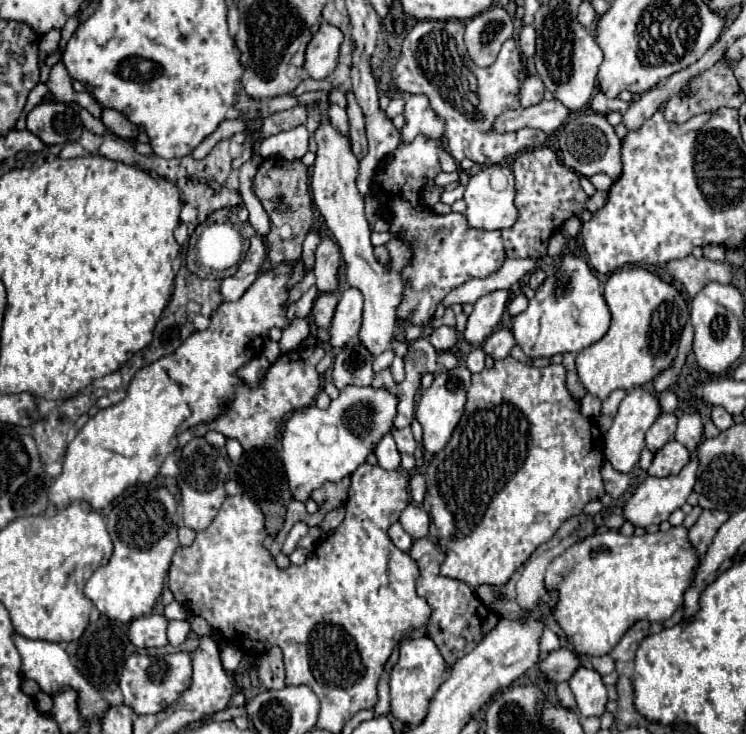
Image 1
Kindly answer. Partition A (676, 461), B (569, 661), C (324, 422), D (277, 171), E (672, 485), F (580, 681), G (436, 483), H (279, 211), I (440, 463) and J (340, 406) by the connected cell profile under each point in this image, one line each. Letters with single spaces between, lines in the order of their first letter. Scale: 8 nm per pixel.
A
B
C J
D H
E
F
G I

